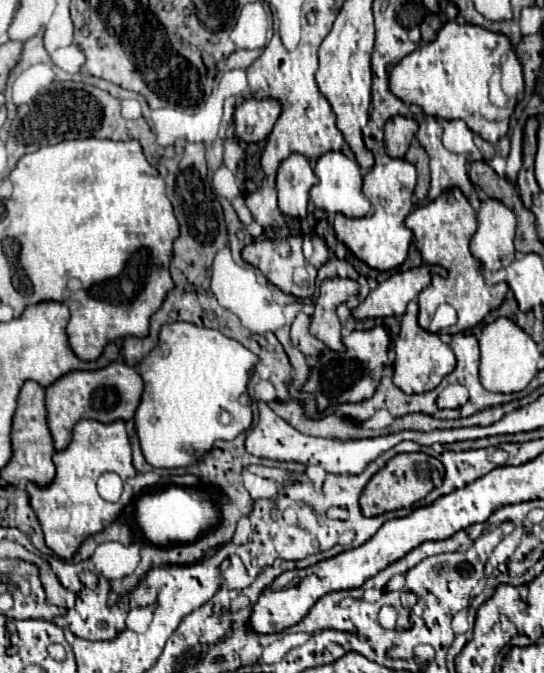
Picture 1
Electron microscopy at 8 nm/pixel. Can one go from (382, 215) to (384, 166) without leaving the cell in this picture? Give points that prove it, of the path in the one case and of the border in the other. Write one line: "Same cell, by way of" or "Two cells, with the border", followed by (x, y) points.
Same cell, by way of (374, 190)

